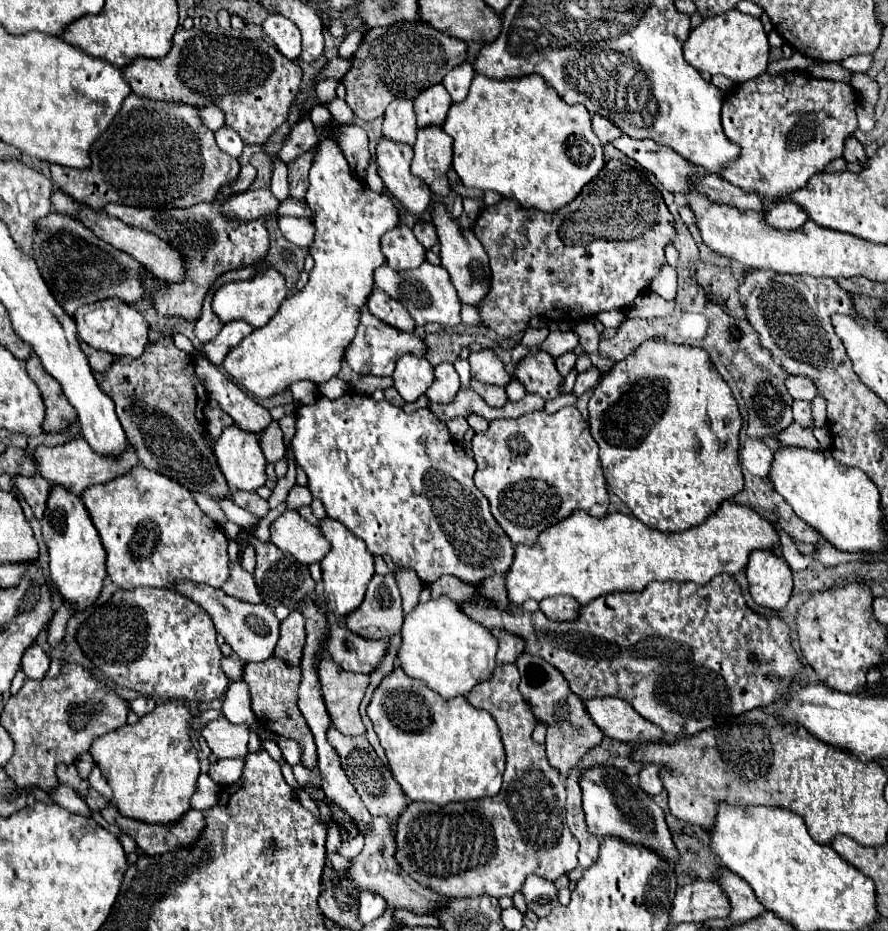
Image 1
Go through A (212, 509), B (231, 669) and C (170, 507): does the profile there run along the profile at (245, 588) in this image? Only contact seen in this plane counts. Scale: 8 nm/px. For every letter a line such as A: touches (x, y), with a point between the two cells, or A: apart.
A: apart
B: apart
C: touches (228, 574)

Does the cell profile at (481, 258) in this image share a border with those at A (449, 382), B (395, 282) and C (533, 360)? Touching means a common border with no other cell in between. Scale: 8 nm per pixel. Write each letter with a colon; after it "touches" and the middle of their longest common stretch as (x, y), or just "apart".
A: apart
B: touches (451, 281)
C: apart

